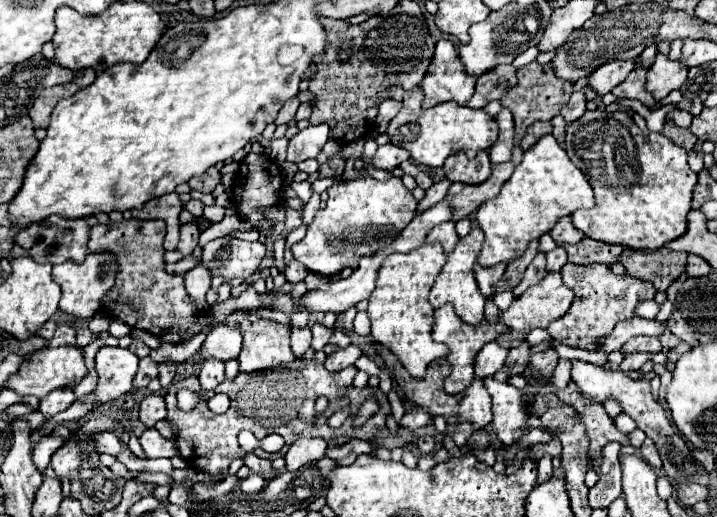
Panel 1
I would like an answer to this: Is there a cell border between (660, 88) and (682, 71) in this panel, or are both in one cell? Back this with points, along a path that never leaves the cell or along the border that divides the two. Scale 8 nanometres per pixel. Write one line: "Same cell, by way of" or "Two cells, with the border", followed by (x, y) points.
Same cell, by way of (672, 81)

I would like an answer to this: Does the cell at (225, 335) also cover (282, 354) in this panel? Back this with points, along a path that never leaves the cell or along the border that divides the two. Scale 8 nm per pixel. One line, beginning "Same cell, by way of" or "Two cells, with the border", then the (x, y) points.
Two cells, with the border (225, 323), (229, 325), (240, 325), (241, 327), (241, 331), (243, 334), (241, 358)

